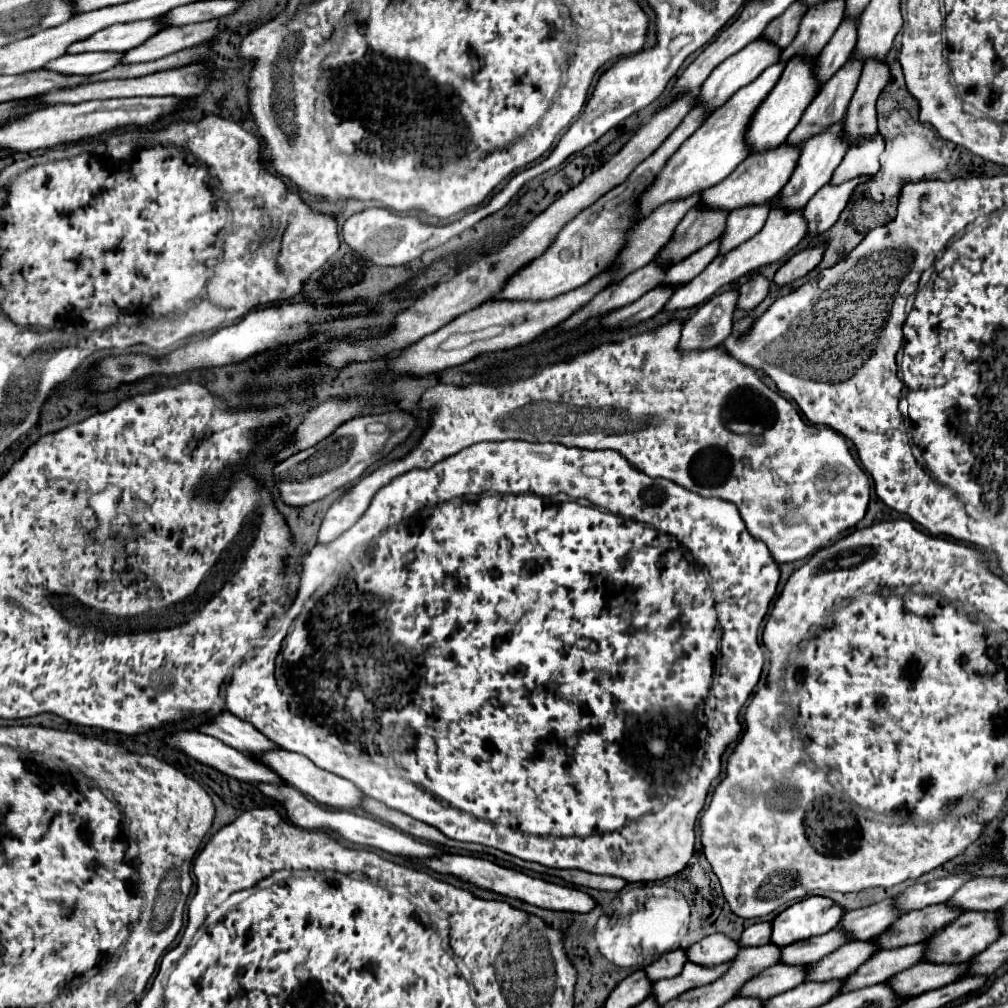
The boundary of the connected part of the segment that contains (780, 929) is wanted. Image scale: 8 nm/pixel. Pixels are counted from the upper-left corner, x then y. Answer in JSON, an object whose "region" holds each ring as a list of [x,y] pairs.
{"region":[[[810,896],[798,904],[792,904],[772,922],[772,942],[776,946],[788,946],[798,940],[820,936],[840,924],[844,908],[824,896]]]}

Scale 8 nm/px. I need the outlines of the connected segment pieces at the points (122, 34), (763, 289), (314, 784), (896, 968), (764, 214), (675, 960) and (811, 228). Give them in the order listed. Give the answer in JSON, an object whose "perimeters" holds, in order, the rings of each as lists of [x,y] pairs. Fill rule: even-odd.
{"perimeters":[[[[150,18],[150,20],[136,20],[126,24],[114,24],[108,26],[96,34],[92,34],[86,40],[74,42],[68,52],[70,54],[82,54],[82,52],[128,52],[140,44],[144,44],[148,38],[158,34],[162,28],[166,28],[164,18]]],[[[754,272],[750,276],[750,280],[740,286],[738,308],[742,308],[742,310],[754,310],[766,298],[768,290],[770,290],[770,282],[766,280],[766,276],[762,276],[760,272]]],[[[280,750],[280,754],[262,754],[258,756],[266,766],[270,766],[282,780],[286,780],[290,786],[298,788],[302,794],[310,794],[316,802],[320,804],[326,804],[330,808],[336,808],[336,810],[350,810],[350,808],[358,808],[362,806],[364,802],[364,794],[352,786],[352,782],[348,782],[346,778],[340,778],[332,772],[326,772],[322,768],[318,768],[316,764],[312,764],[308,758],[304,758],[302,754],[296,754],[296,752],[286,752],[286,750]]],[[[924,942],[924,944],[880,950],[880,954],[876,954],[876,958],[864,962],[864,966],[860,966],[860,970],[856,970],[856,974],[848,976],[848,986],[844,988],[844,992],[872,986],[878,982],[886,982],[888,978],[896,976],[898,972],[922,962],[926,956],[926,948],[928,948],[928,944]]],[[[768,202],[760,204],[760,206],[744,206],[740,210],[732,210],[728,214],[728,224],[722,234],[720,254],[726,254],[728,250],[736,248],[738,244],[742,244],[748,238],[752,238],[754,234],[758,234],[768,218],[768,212],[770,212]]],[[[674,950],[668,952],[664,956],[660,956],[656,962],[652,962],[652,966],[646,966],[646,974],[652,982],[662,980],[662,978],[672,978],[676,974],[680,974],[680,970],[684,968],[684,964],[688,962],[688,956],[684,954],[684,950]]],[[[862,174],[852,180],[846,180],[842,184],[828,184],[820,188],[820,194],[814,194],[812,202],[804,208],[804,216],[808,218],[808,234],[820,234],[826,232],[840,216],[840,212],[846,208],[854,188],[858,184],[868,182],[872,176]]]]}

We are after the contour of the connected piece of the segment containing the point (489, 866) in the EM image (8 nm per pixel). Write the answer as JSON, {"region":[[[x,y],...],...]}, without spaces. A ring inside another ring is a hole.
{"region":[[[444,854],[444,858],[432,858],[432,860],[422,860],[422,864],[426,864],[428,868],[440,872],[440,874],[452,874],[458,876],[466,882],[472,882],[480,888],[486,890],[494,890],[502,896],[510,896],[510,898],[518,898],[522,902],[528,902],[532,906],[540,906],[540,908],[548,908],[548,910],[564,910],[564,912],[578,912],[578,914],[586,914],[590,910],[596,908],[596,900],[572,886],[560,886],[554,882],[546,882],[542,878],[532,878],[528,874],[522,874],[518,870],[512,868],[504,868],[498,866],[490,860],[484,858],[474,858],[474,856],[458,856],[458,854]]]}

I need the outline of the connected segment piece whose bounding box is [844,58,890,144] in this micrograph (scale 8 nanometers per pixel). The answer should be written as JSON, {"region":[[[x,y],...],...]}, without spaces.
{"region":[[[868,58],[864,62],[864,70],[858,82],[858,88],[850,100],[846,118],[844,118],[844,132],[850,144],[858,136],[872,136],[876,134],[876,100],[880,92],[890,82],[890,66],[878,58]]]}

